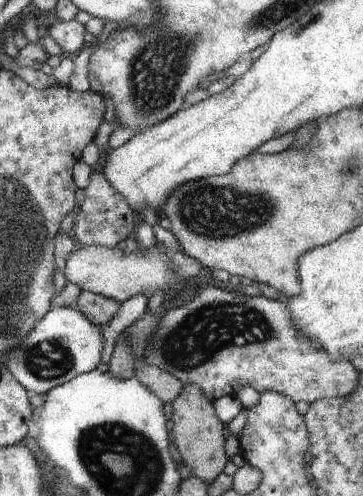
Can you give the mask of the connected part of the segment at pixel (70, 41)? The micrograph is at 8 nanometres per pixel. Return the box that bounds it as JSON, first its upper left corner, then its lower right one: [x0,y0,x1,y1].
[43,19,86,57]

